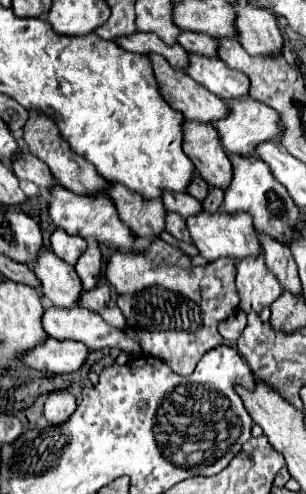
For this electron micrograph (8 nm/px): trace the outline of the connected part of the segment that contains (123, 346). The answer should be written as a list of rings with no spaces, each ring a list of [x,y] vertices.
[[[49,307],[43,315],[43,329],[55,337],[55,339],[71,339],[71,341],[81,341],[85,343],[91,351],[93,349],[119,349],[123,353],[127,353],[129,357],[139,357],[141,355],[141,347],[137,341],[129,339],[125,335],[123,329],[115,329],[109,327],[103,317],[95,311],[89,309],[81,309],[81,307],[71,307],[71,309],[57,309],[57,307]]]

